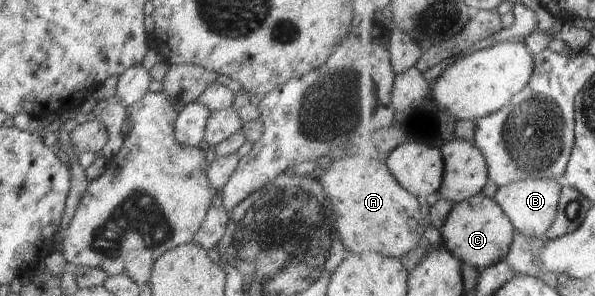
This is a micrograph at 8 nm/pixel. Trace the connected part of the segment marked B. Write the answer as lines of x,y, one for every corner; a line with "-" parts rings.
527,179
515,181
511,185
500,186
495,199
506,210
517,230
527,237
539,238
548,235
559,217
559,206
565,182
558,179

